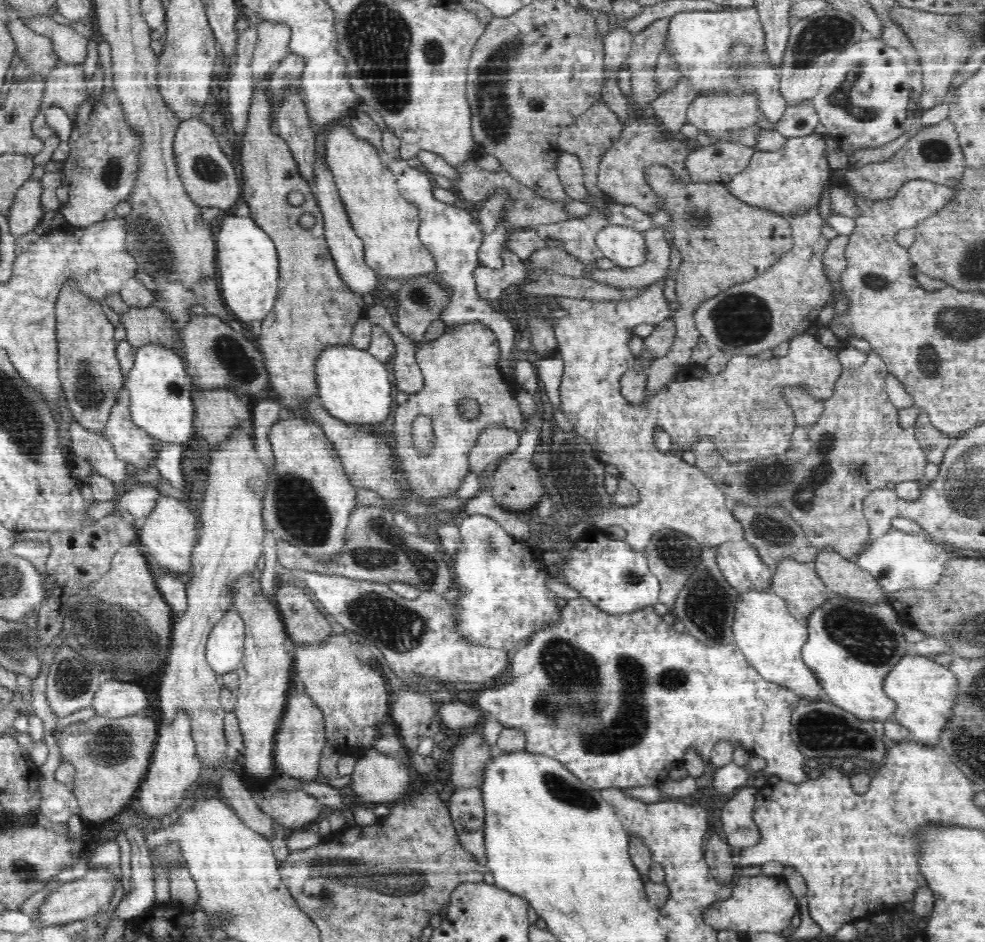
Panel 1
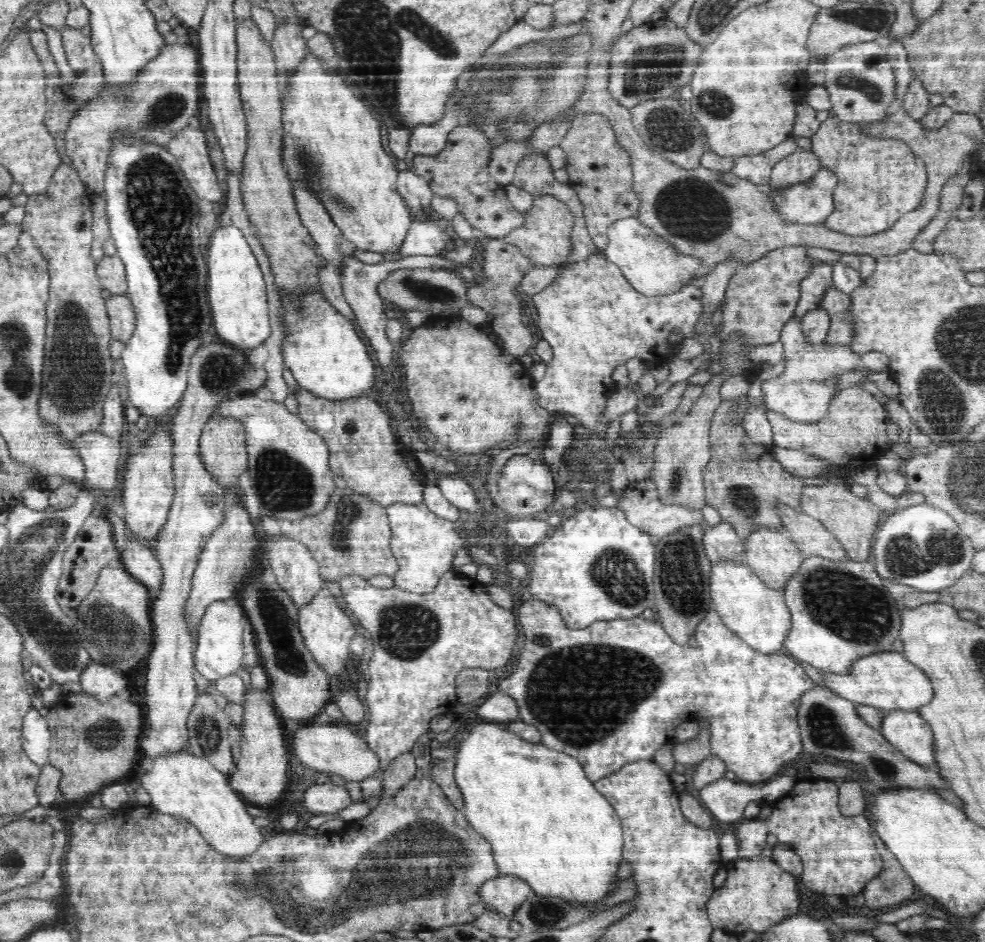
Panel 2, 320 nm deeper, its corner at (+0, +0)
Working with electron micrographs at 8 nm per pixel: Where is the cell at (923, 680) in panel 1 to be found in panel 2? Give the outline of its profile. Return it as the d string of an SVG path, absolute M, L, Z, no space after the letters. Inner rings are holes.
M900 652L876 653L862 657L850 668L850 676L835 676L819 671L824 686L834 694L858 705L868 705L885 711L918 712L933 700L933 685L929 675Z

